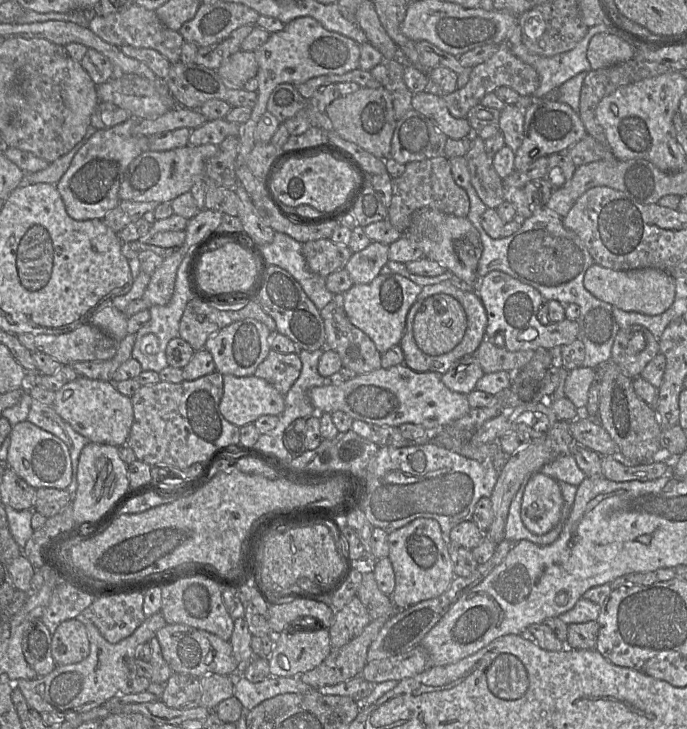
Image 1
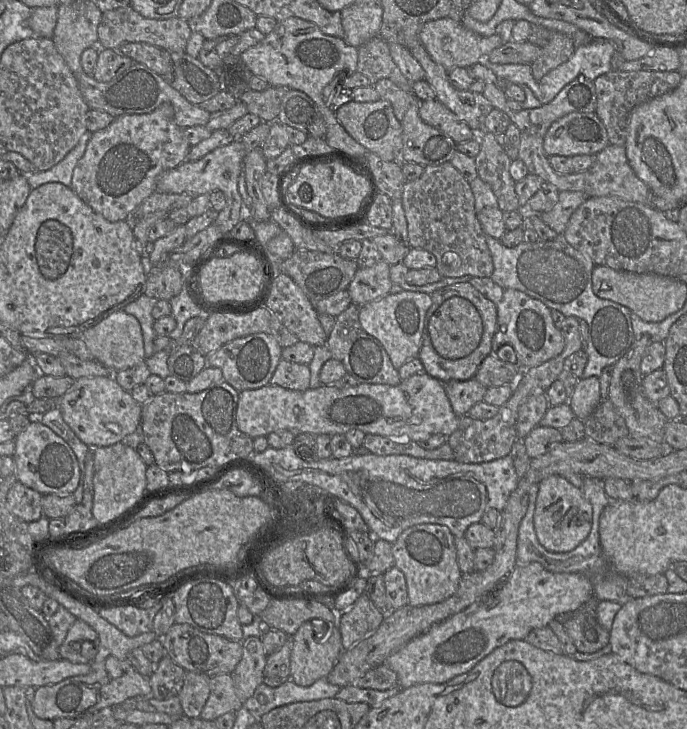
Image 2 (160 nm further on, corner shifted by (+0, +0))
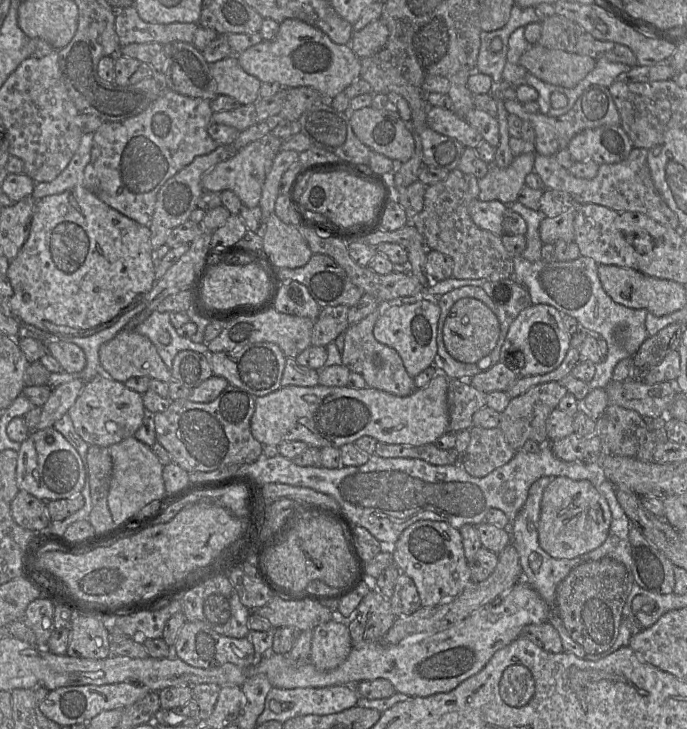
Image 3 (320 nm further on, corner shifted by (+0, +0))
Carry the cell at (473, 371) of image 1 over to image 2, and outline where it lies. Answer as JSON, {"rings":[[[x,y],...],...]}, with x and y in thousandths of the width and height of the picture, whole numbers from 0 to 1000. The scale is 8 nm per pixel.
{"rings":[[[691,519],[643,525],[658,561],[668,572],[680,569],[687,557],[703,550],[709,535]]]}

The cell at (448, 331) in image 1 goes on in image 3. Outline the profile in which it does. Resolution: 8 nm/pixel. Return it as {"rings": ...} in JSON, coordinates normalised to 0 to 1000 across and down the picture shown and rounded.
{"rings":[[[672,409],[658,420],[645,446],[645,469],[651,483],[664,494],[693,498],[722,476],[728,460],[723,432],[693,409]]]}

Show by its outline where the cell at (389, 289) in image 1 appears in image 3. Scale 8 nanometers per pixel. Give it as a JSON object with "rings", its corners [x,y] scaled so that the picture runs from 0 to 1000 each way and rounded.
{"rings":[[[619,407],[597,417],[569,413],[557,421],[557,427],[544,446],[543,461],[550,469],[569,476],[581,486],[592,512],[603,519],[630,501],[638,479],[639,435],[640,421],[630,409]]]}

